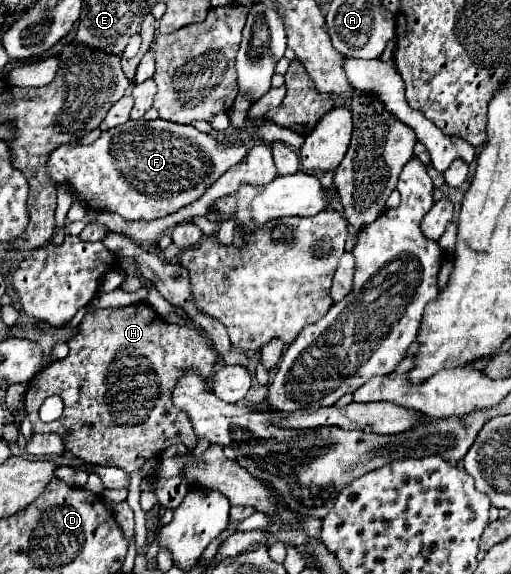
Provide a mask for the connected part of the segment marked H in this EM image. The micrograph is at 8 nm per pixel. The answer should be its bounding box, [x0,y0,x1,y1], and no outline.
[25,304,219,476]

